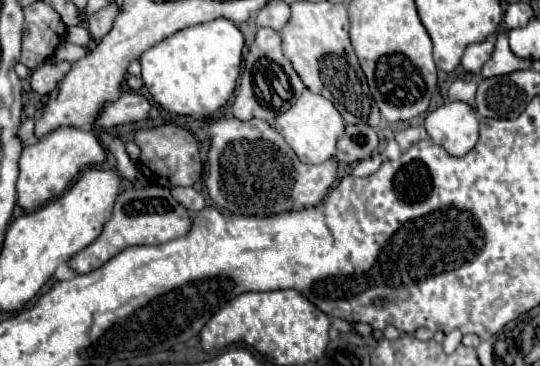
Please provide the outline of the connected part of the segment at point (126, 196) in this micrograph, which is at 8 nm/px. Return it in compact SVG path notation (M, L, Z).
M158 185L130 187L118 195L112 217L104 225L102 235L94 243L90 243L86 249L76 253L70 259L70 267L76 273L90 273L90 271L102 267L110 257L114 257L116 253L120 253L122 249L126 249L130 245L160 245L160 243L186 235L188 229L190 229L190 215L170 195L170 189L158 187Z

